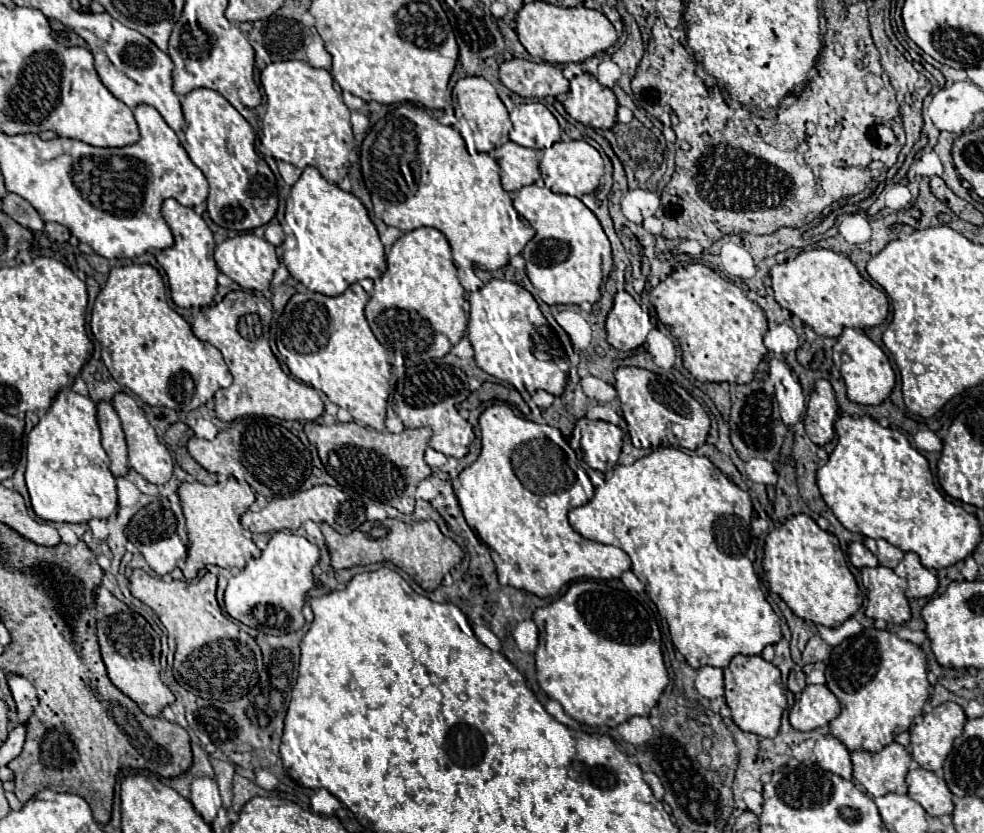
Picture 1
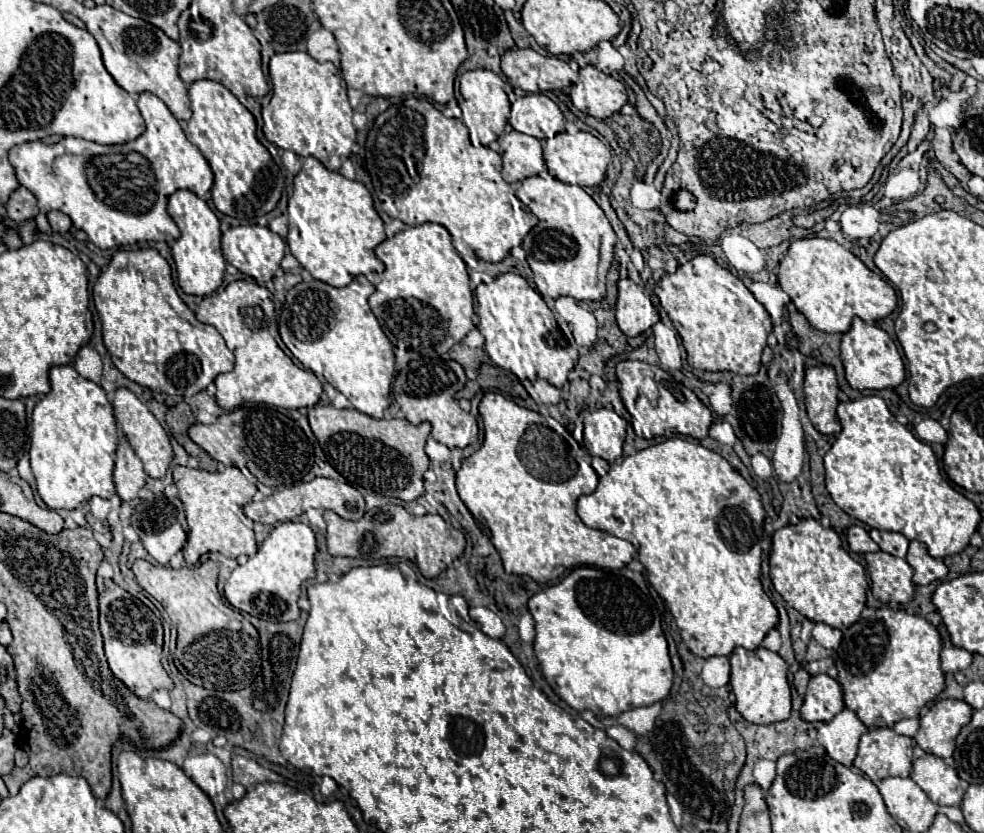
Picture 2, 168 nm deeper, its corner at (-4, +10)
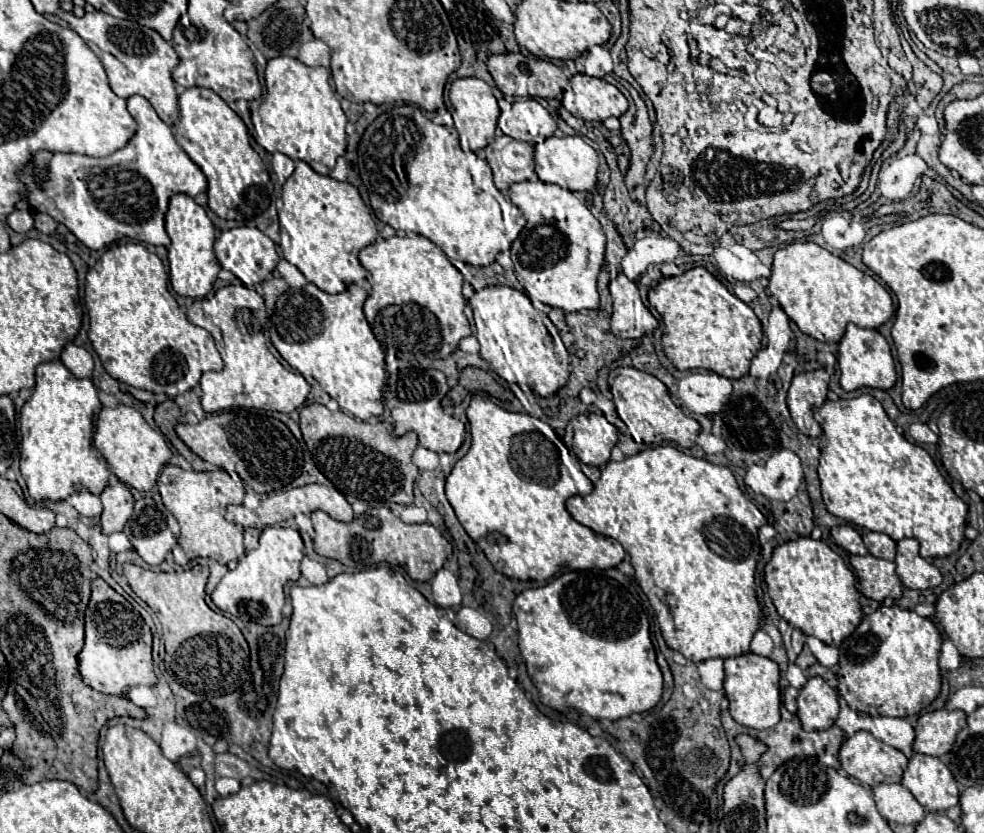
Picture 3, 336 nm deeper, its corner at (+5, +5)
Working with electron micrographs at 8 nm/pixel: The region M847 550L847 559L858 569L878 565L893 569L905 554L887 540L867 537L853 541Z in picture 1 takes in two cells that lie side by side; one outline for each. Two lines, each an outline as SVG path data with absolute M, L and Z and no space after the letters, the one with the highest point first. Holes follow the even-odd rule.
M865 537L862 538L862 541L866 548L876 556L879 566L896 568L905 554L900 548L892 546L887 540Z
M862 539L853 541L849 544L847 550L847 559L858 569L866 567L874 568L879 565L876 556L866 548Z

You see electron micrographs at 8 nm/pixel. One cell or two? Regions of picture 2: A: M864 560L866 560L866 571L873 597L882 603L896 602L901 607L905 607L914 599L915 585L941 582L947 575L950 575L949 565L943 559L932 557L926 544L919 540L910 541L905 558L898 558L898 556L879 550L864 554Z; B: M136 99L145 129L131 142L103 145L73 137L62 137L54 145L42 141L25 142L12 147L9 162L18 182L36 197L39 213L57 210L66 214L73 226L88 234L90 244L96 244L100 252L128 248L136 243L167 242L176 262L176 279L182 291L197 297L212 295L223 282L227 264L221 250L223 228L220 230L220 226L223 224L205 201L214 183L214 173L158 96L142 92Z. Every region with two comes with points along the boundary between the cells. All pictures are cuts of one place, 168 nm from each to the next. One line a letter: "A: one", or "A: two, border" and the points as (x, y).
A: two, border (905, 558), (905, 561), (911, 567), (911, 580), (915, 584)
B: two, border (205, 198), (184, 188), (177, 189), (168, 198), (167, 213), (180, 235), (172, 246)

